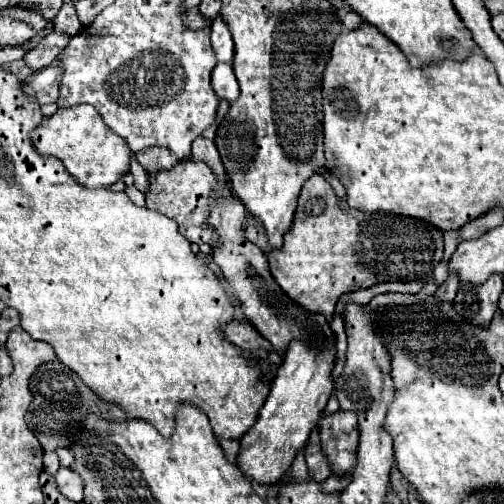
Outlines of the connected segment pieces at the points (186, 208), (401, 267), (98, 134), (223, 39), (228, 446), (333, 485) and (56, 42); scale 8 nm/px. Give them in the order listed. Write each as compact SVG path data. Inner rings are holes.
M192 159L176 163L172 169L162 169L156 173L156 177L148 177L148 193L146 193L146 205L166 217L172 217L180 225L180 233L190 243L208 243L210 247L220 245L220 237L216 235L214 227L208 223L210 217L210 197L220 195L224 187L228 187L226 181L218 181L214 171L206 163L196 163Z
M312 175L304 183L302 193L298 197L298 209L294 213L294 221L290 225L290 231L284 233L284 243L280 249L270 247L270 243L266 241L266 233L262 233L262 225L258 225L258 219L250 217L250 213L246 213L246 227L244 227L244 237L254 245L258 245L268 255L272 277L282 287L282 291L286 291L286 295L308 313L322 313L324 317L334 315L334 307L344 293L366 289L376 283L396 281L396 279L408 279L406 283L432 279L434 263L442 261L442 247L444 247L442 235L444 233L440 229L432 227L426 221L410 219L408 223L408 219L400 221L398 215L388 215L388 213L366 215L358 209L350 209L346 201L334 195L330 183L322 175Z
M90 105L58 109L54 115L46 117L44 123L34 129L32 145L36 145L42 155L60 159L64 169L88 189L108 187L130 169L130 147L104 125L100 113Z
M216 17L210 29L212 29L212 49L216 53L216 59L222 63L230 63L234 57L234 43L222 17Z
M222 439L222 441L220 441L220 447L224 449L226 459L228 459L230 463L234 463L234 461L236 461L236 455L238 455L238 451L240 451L240 441L236 441L236 439Z
M346 473L346 477L334 477L334 475L330 475L330 477L326 479L326 483L324 483L324 489L326 489L326 491L340 491L340 489L344 489L348 483L350 483L350 473Z
M48 33L34 49L30 49L26 55L24 55L24 63L32 69L32 71L40 71L44 67L48 67L56 55L64 49L64 45L68 45L68 37L62 35L62 33Z

